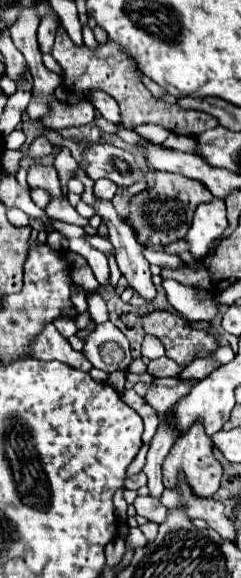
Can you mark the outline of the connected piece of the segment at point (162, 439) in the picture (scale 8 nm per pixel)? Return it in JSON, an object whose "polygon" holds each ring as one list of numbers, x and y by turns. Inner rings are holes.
{"polygon":[[170,412,160,414,160,426,152,438,148,456,146,456,146,464,142,468,142,472,148,476,148,490,150,496,154,500,160,500,160,494,164,490,162,486,162,462,166,458,166,454,170,452,174,440,178,438,178,432,174,432,174,424,170,424]]}

